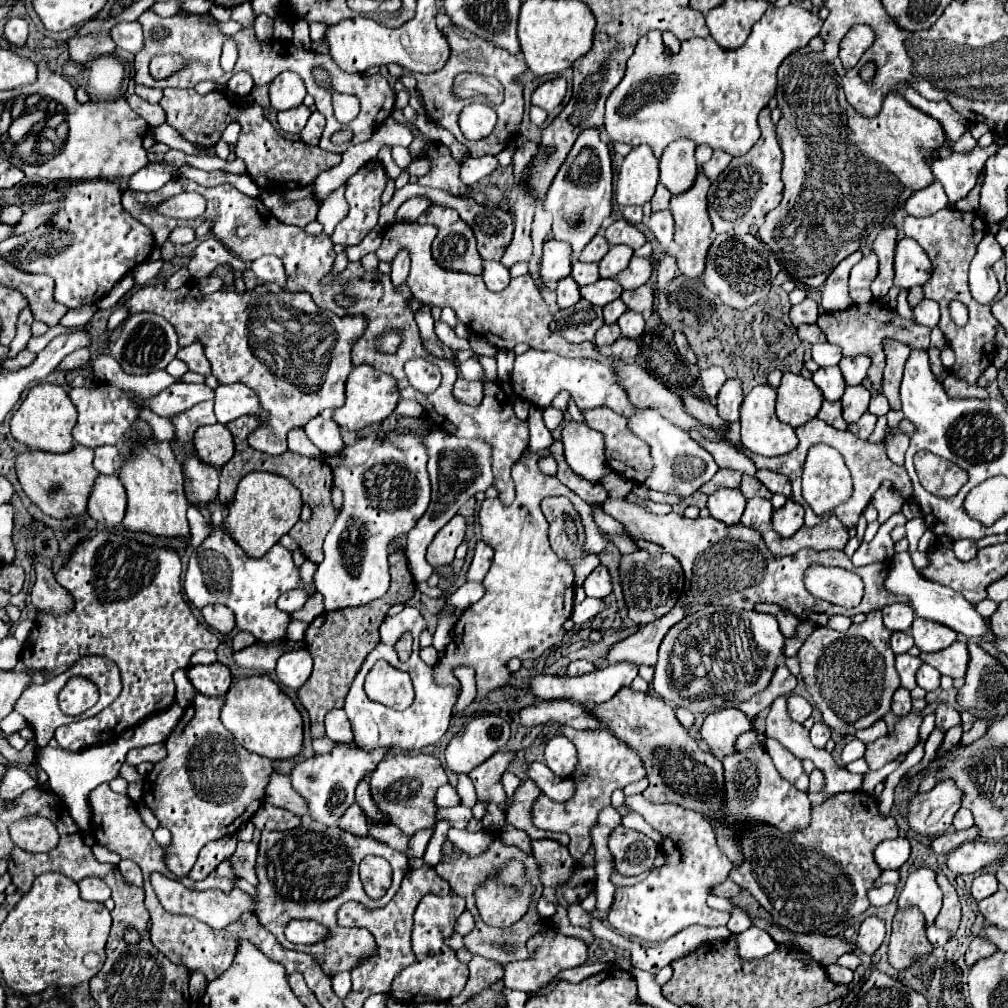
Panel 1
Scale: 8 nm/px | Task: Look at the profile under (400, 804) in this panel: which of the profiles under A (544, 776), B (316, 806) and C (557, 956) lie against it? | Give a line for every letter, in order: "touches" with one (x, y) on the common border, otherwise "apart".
A: apart
B: touches (378, 764)
C: apart

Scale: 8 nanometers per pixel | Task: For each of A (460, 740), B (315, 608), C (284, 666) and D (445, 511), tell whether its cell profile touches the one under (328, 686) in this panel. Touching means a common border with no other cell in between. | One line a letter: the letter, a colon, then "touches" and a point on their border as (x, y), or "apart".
A: apart
B: touches (317, 616)
C: touches (312, 667)
D: touches (408, 567)

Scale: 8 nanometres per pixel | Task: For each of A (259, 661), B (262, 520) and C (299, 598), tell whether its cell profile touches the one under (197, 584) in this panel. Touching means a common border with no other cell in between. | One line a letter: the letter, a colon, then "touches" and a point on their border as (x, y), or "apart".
A: touches (270, 642)
B: touches (242, 548)
C: touches (286, 592)

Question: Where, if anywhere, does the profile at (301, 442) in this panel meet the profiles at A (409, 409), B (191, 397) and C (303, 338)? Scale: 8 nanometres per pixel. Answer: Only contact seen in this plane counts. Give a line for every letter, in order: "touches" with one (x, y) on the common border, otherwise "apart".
A: apart
B: apart
C: touches (288, 432)

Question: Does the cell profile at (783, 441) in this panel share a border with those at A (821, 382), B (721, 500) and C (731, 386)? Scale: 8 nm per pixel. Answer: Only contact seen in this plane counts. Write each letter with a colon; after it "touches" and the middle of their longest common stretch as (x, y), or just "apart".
A: apart
B: apart
C: touches (739, 407)

